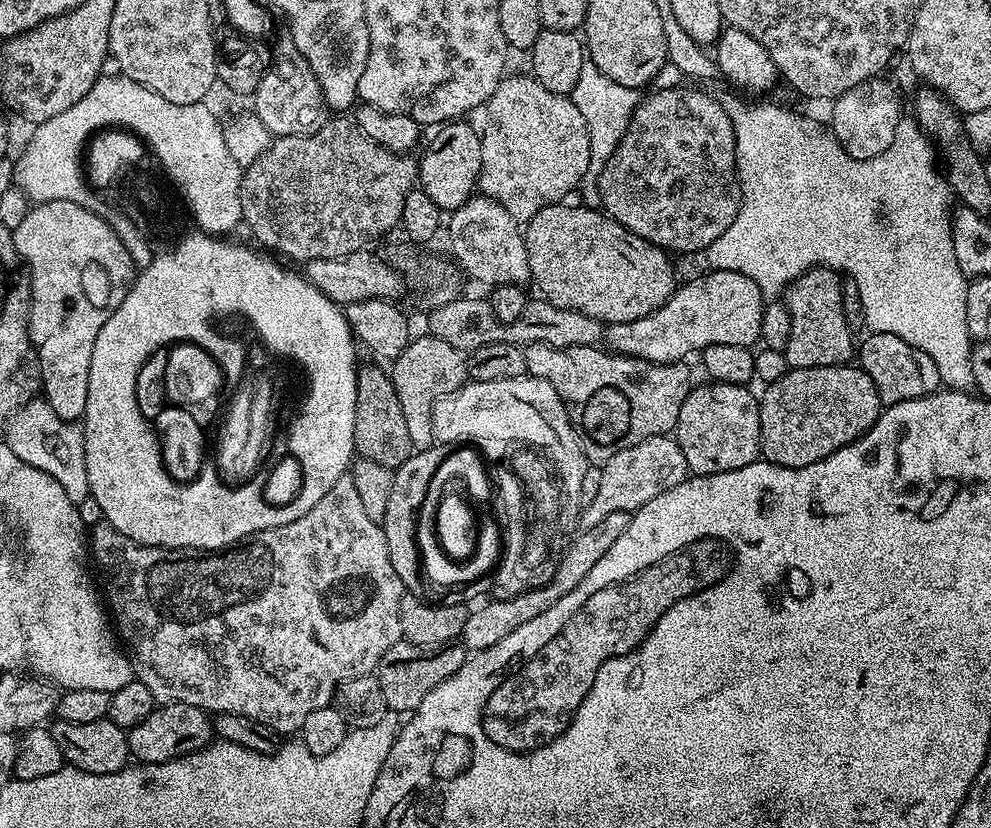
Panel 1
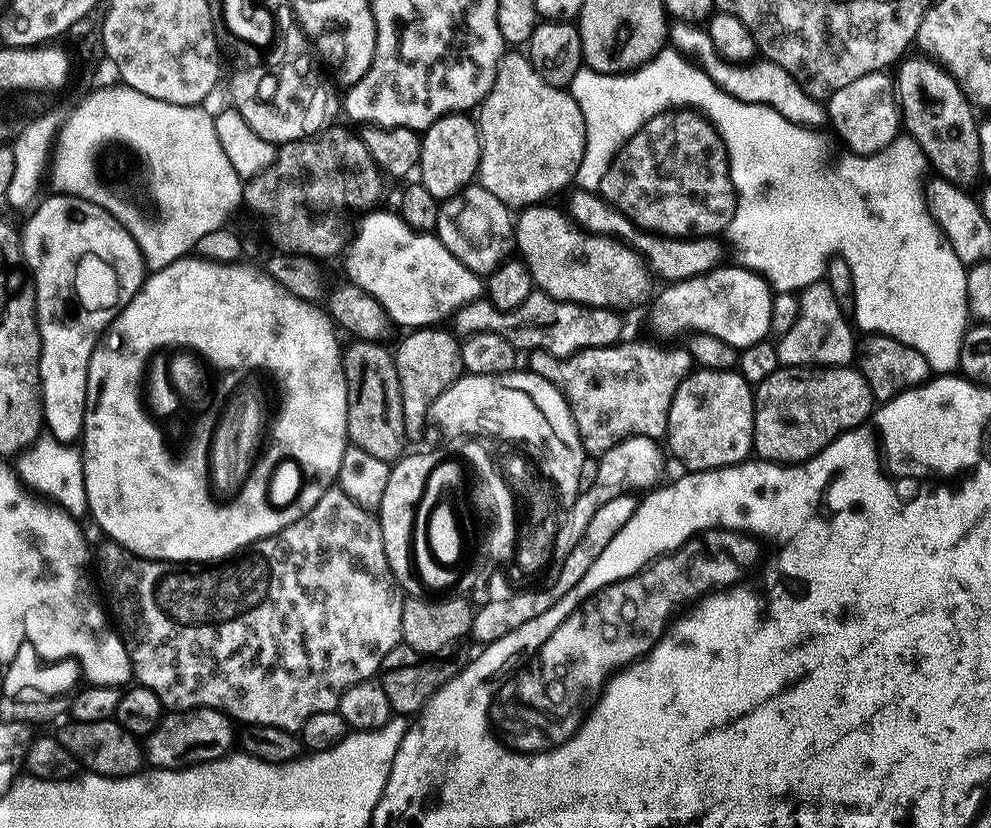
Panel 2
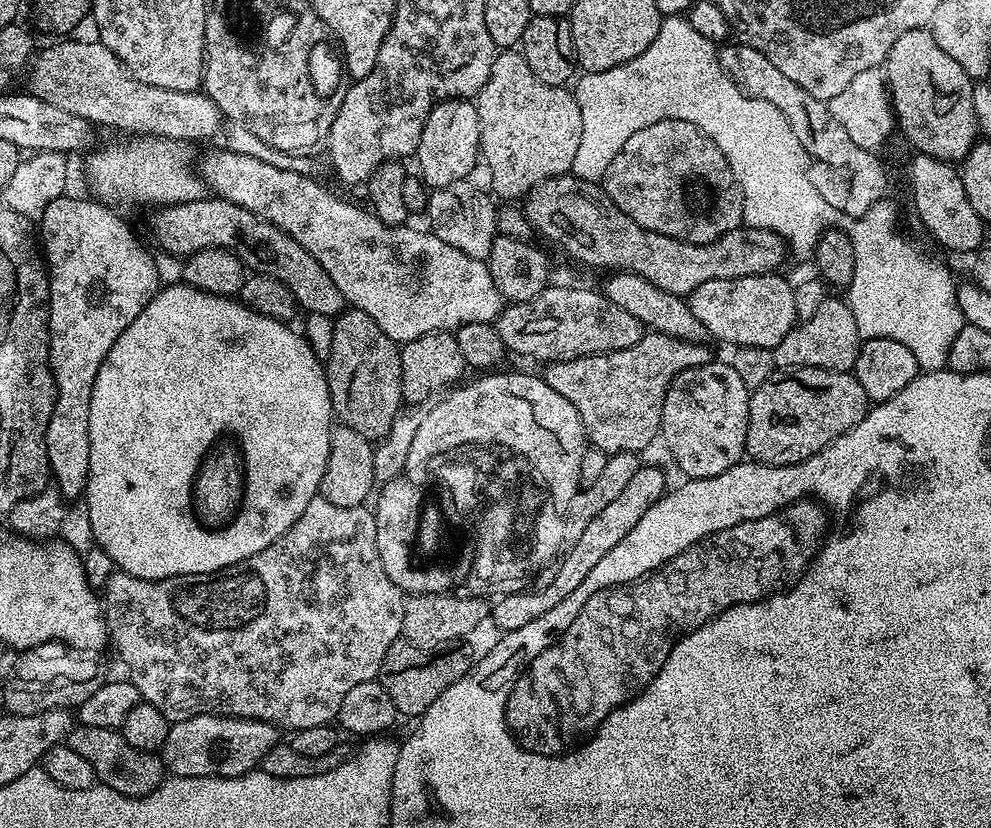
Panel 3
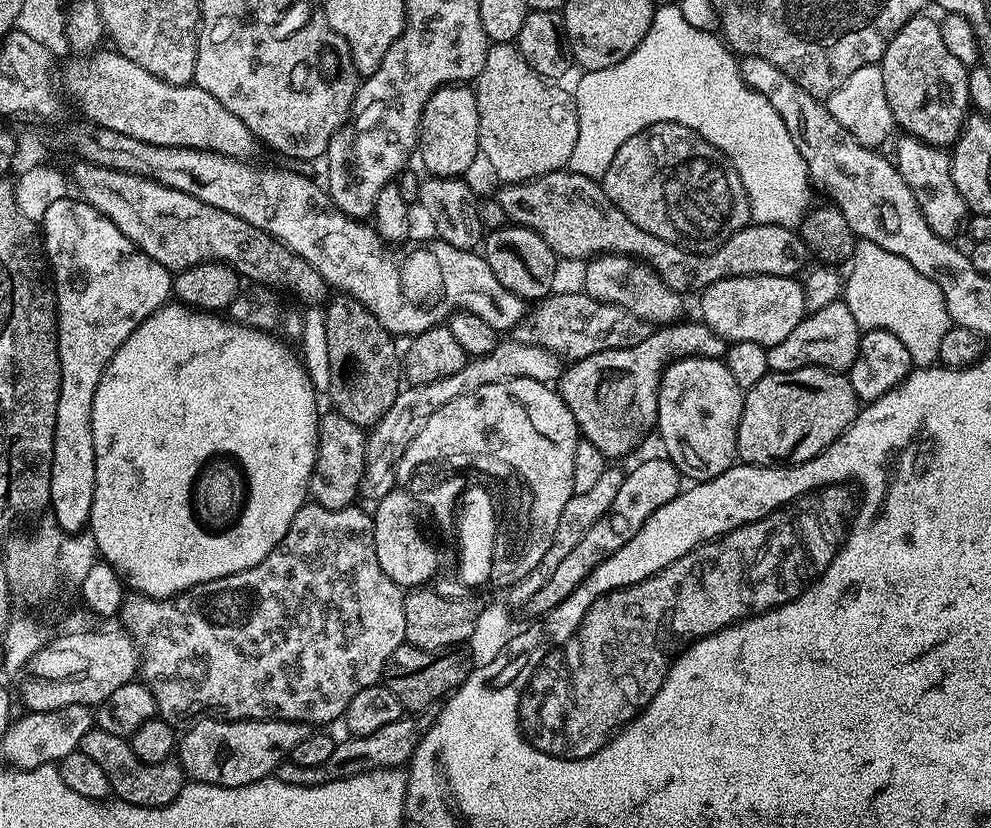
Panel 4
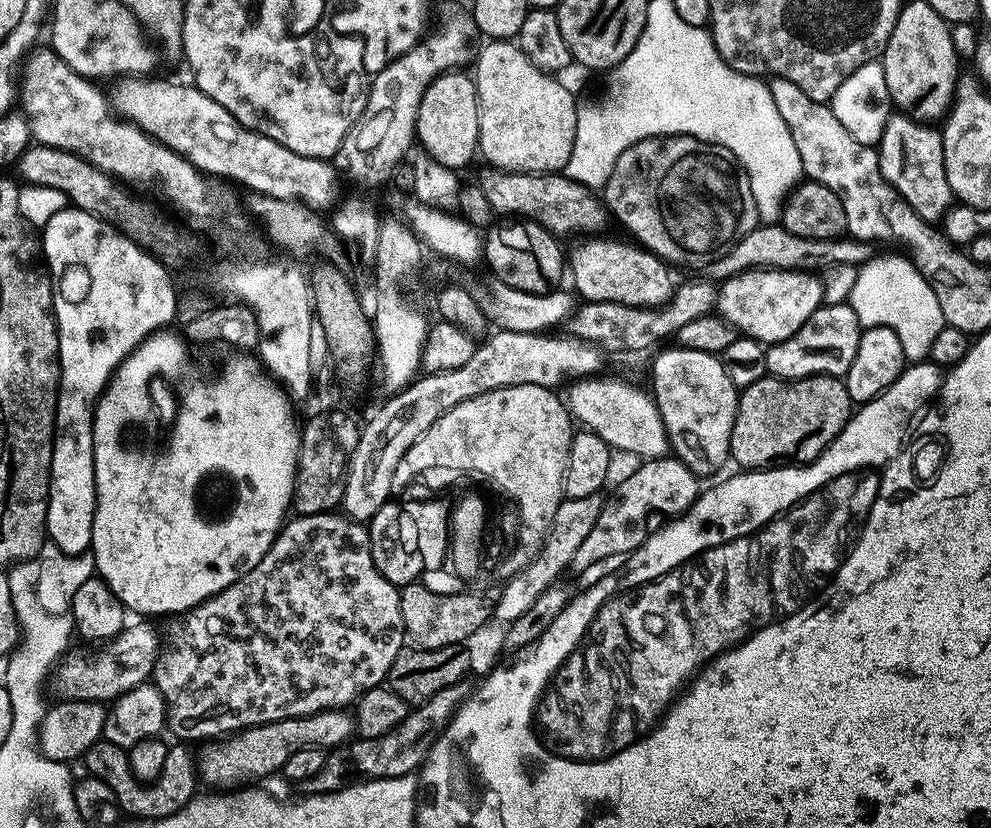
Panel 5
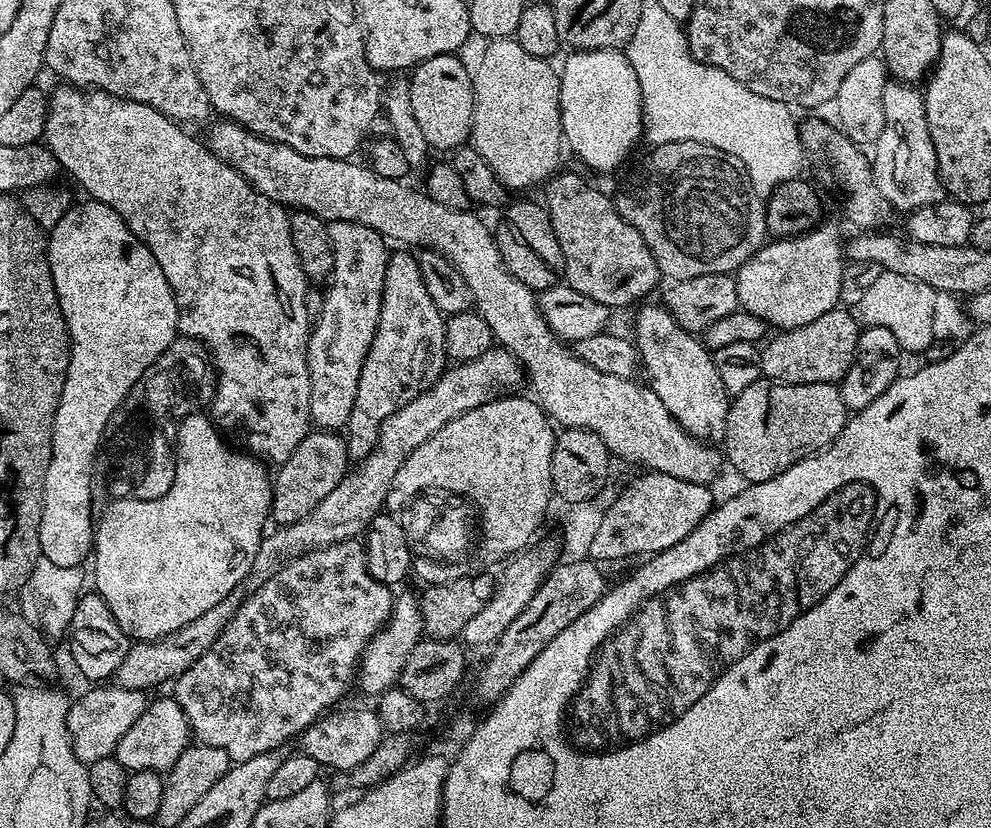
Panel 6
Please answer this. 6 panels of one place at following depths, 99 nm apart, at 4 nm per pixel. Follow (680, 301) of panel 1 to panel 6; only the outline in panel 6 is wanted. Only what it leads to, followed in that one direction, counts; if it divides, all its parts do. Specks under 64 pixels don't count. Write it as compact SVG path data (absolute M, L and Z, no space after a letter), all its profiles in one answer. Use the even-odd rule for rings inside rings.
M821 222L800 236L776 238L771 242L761 246L735 273L740 308L743 311L754 314L764 321L765 325L772 327L773 324L773 329L787 330L806 326L806 322L814 322L814 318L822 318L822 314L826 314L841 303L840 287L846 257L840 232L834 225Z

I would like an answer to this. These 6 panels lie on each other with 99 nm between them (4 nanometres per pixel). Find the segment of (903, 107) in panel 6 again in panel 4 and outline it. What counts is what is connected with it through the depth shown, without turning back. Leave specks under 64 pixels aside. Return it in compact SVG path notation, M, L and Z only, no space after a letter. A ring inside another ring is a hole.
M901 135L896 144L894 163L902 174L902 182L910 186L910 194L914 194L914 202L918 202L918 210L922 210L922 218L926 218L926 226L934 230L944 240L956 238L965 227L970 213L962 194L958 194L958 186L954 186L954 178L950 174L950 156L943 148L935 148L916 136Z

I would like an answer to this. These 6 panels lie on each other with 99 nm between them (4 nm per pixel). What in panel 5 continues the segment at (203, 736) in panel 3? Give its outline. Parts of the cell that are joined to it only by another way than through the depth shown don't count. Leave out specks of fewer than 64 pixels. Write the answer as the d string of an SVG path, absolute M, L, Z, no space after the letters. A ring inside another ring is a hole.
M328 708L325 712L315 712L309 716L299 716L298 718L286 718L278 722L270 722L262 726L254 726L246 728L239 734L229 735L227 738L217 739L215 742L209 743L208 748L202 752L200 760L199 775L208 784L226 784L234 780L240 780L243 777L250 776L268 776L271 772L279 773L283 769L286 758L290 758L290 754L296 753L303 748L323 748L331 750L341 747L353 739L354 736L354 716L351 711L341 710L338 708Z

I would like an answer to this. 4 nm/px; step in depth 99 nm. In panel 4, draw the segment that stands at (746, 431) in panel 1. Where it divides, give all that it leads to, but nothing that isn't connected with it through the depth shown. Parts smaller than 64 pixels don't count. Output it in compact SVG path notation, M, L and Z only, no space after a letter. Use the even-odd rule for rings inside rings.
M691 356L685 360L676 360L673 364L669 364L664 370L664 377L660 379L660 389L656 397L658 398L658 406L656 407L656 414L654 417L654 425L660 431L660 440L664 443L667 459L671 460L672 465L680 471L681 477L687 478L689 481L699 482L702 480L713 480L718 478L718 474L722 474L726 470L730 470L737 463L738 457L736 455L736 439L738 438L738 422L742 418L742 406L744 405L745 389L738 386L738 382L734 382L734 374L730 374L728 365L724 363L723 359L707 360L701 356Z

